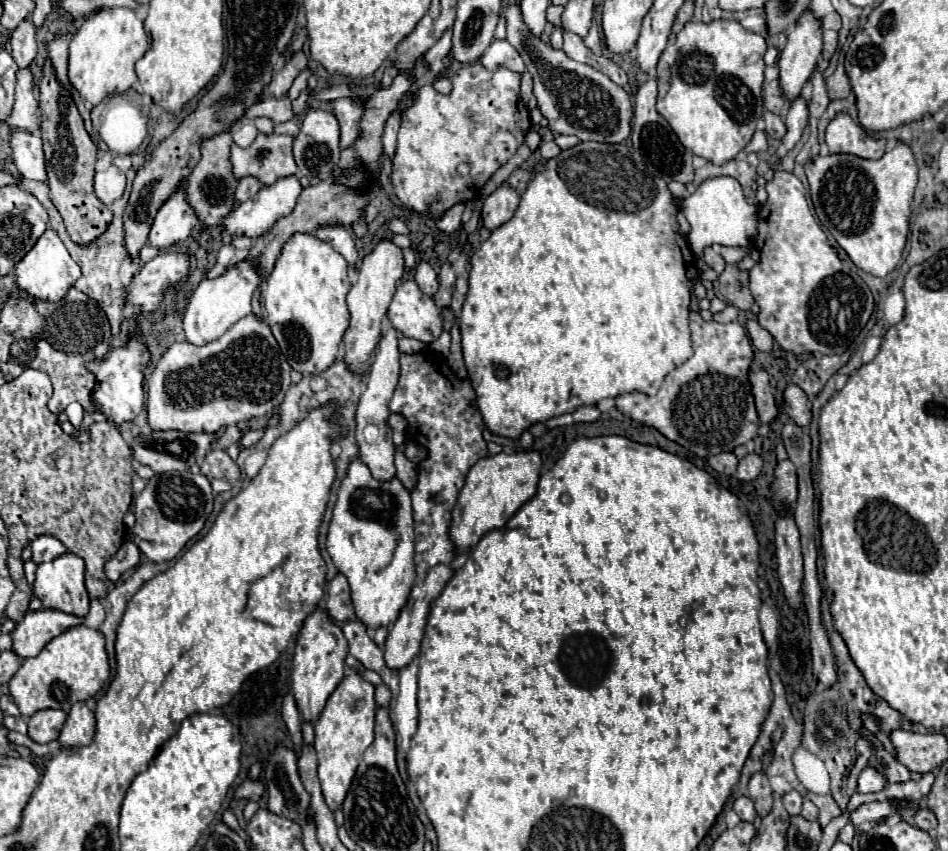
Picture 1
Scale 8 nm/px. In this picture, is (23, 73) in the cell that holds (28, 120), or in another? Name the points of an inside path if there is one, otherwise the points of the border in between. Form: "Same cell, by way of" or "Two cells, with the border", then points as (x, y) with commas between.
Same cell, by way of (22, 97)

